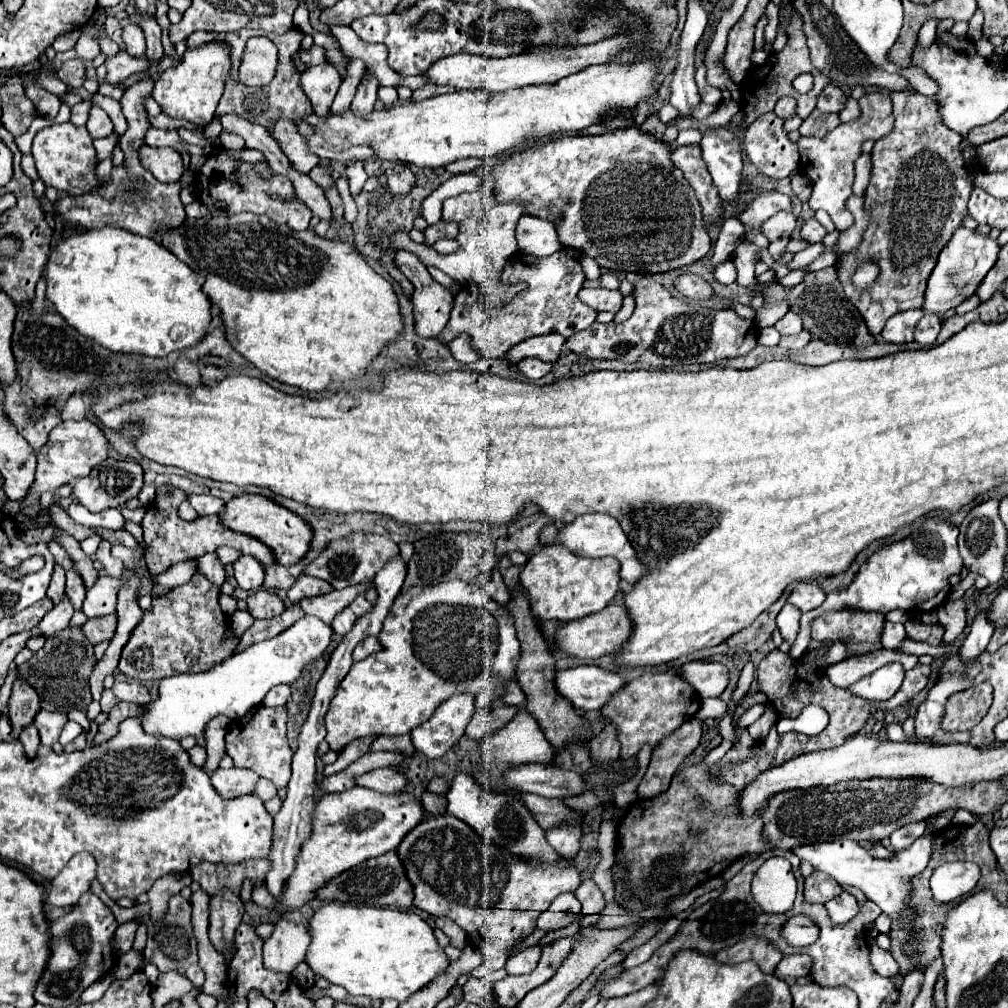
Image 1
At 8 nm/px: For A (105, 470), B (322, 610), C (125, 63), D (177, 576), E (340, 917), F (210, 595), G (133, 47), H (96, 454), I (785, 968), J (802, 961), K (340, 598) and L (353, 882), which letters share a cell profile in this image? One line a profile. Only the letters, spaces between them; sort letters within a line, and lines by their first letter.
A
B K
C
D
E
F
G
H
I J
L

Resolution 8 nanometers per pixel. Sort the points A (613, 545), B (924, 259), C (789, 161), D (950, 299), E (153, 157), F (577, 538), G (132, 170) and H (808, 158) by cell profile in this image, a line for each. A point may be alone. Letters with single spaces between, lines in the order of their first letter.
A F
B
C
D
E
G
H

